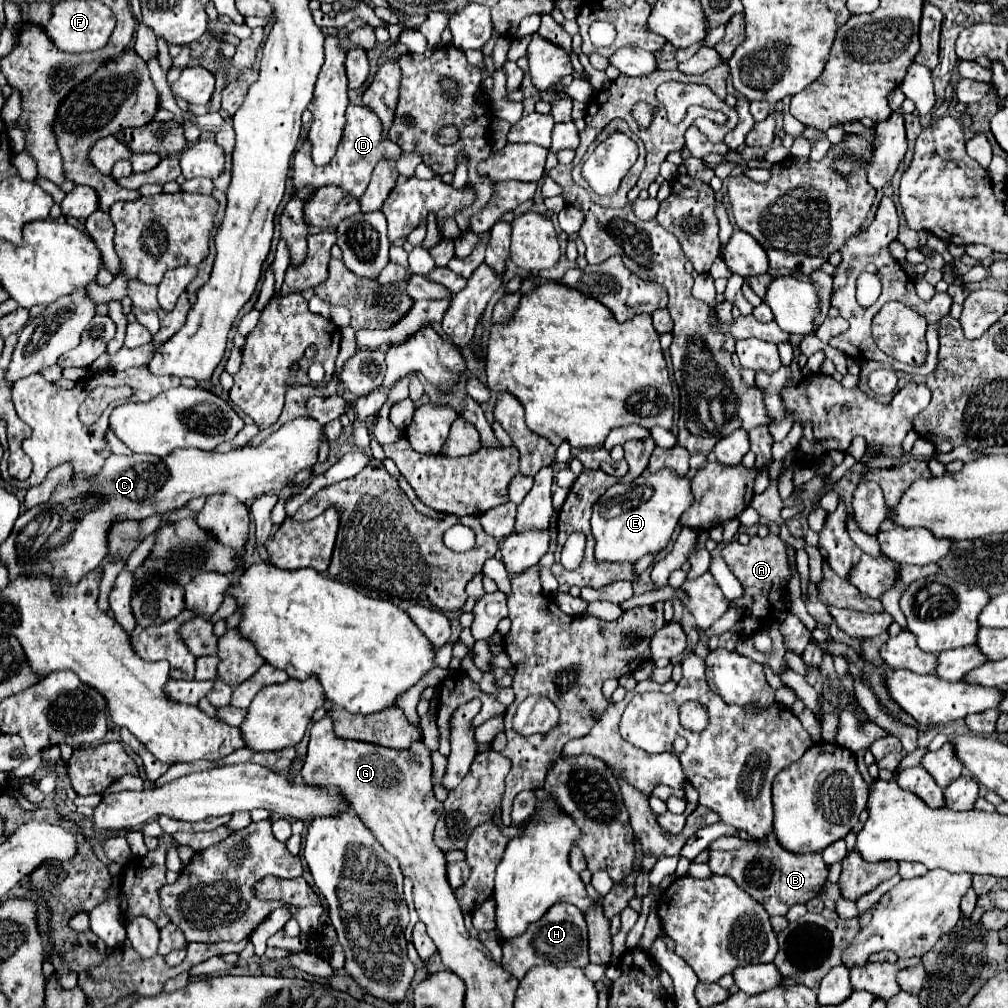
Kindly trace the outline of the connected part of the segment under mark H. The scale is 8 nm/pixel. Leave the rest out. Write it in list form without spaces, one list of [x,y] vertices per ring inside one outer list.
[[[572,903],[552,905],[544,917],[530,923],[522,935],[504,939],[502,943],[502,967],[516,979],[522,979],[534,965],[554,965],[554,967],[586,967],[588,961],[588,927],[584,913]]]

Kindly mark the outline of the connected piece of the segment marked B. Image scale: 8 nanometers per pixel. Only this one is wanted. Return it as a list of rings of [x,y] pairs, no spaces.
[[[768,837],[766,845],[744,845],[736,851],[712,851],[710,869],[714,875],[728,875],[752,897],[762,901],[768,915],[786,915],[796,903],[808,903],[820,893],[828,879],[826,863],[820,855],[792,855],[780,847],[776,837]]]

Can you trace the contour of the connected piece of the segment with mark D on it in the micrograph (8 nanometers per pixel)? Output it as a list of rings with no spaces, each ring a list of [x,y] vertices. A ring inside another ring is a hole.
[[[348,105],[344,133],[342,133],[342,139],[336,147],[332,161],[328,165],[316,167],[312,163],[312,143],[310,143],[310,139],[306,139],[302,143],[302,147],[296,151],[294,161],[292,161],[292,183],[296,189],[306,189],[306,187],[320,189],[326,185],[336,185],[342,189],[344,195],[358,199],[366,191],[370,173],[376,167],[376,163],[382,159],[398,161],[400,155],[402,155],[402,149],[388,135],[384,135],[384,125],[372,109],[368,109],[364,105]]]

